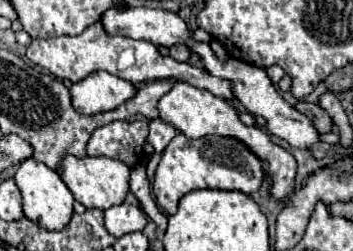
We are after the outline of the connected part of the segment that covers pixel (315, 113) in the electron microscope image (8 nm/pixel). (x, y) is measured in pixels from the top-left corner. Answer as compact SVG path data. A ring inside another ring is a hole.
M299 100L297 104L295 104L295 108L301 112L301 114L305 114L305 116L309 116L309 120L315 124L315 128L319 130L319 132L329 132L331 130L331 118L329 118L329 114L319 106L319 104L309 104L309 102L303 102L303 100Z

